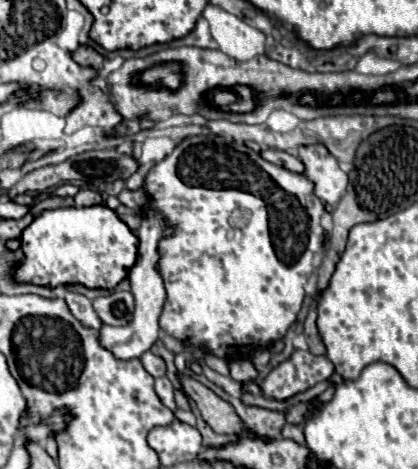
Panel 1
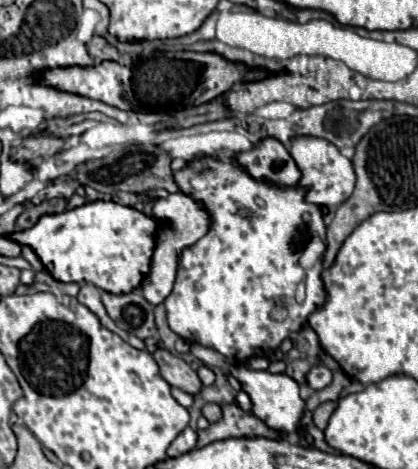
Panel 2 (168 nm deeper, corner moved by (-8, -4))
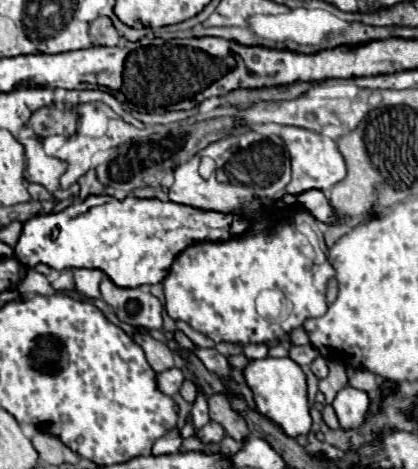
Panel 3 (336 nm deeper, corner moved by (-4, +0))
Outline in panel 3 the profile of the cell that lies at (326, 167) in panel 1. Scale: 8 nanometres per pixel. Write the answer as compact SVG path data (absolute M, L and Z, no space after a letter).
M282 126L280 138L284 140L284 144L288 148L290 164L292 164L292 180L286 186L288 194L300 194L300 192L308 192L308 190L330 192L334 184L344 180L346 162L332 138L326 138L318 132L312 132L306 128L296 128L296 126Z

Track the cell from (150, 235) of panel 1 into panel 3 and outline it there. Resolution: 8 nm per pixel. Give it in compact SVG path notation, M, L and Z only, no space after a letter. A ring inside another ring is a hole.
M248 132L242 136L232 136L232 138L222 138L214 144L210 144L208 148L204 148L202 152L198 152L190 162L178 166L174 170L174 184L168 190L168 198L170 202L176 204L186 204L198 210L212 210L212 212L234 212L236 208L242 208L244 204L248 204L254 198L280 198L286 190L290 182L290 160L288 160L288 152L284 142L278 136L262 136L258 132ZM200 158L212 158L216 162L216 170L212 172L212 176L208 180L202 180L198 174L198 166L200 166Z

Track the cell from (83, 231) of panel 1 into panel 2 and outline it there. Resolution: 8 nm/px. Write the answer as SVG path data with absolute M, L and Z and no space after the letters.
M96 200L96 202L86 202L84 206L66 210L60 214L42 216L32 228L16 232L14 236L8 236L8 238L30 246L36 252L36 256L40 258L40 262L44 264L44 268L48 268L48 272L54 280L90 282L106 292L126 294L126 292L140 288L140 284L144 282L144 278L150 272L150 262L152 262L154 246L156 246L158 228L162 228L162 222L158 218L146 216L144 212L140 212L136 208L122 206L122 204L112 202L112 200L110 202Z

